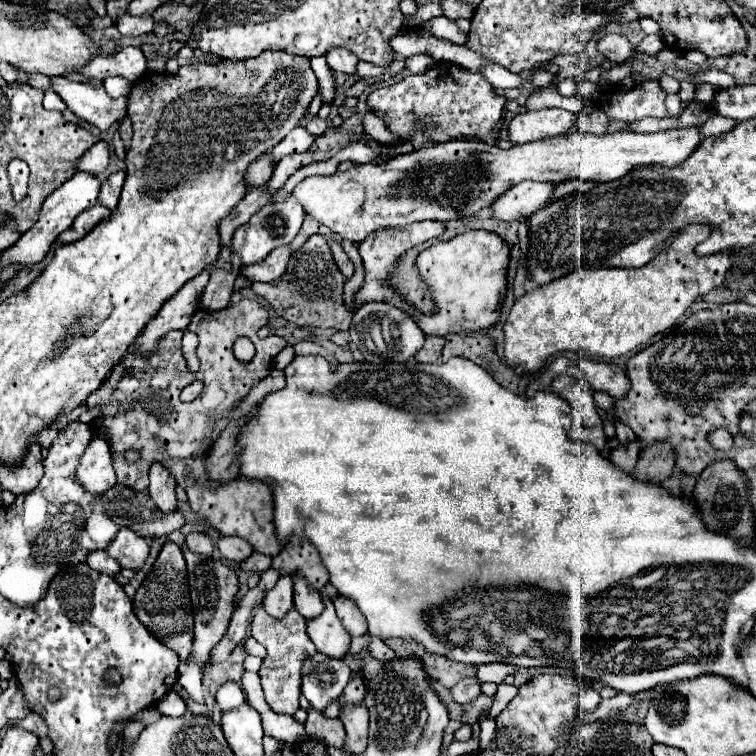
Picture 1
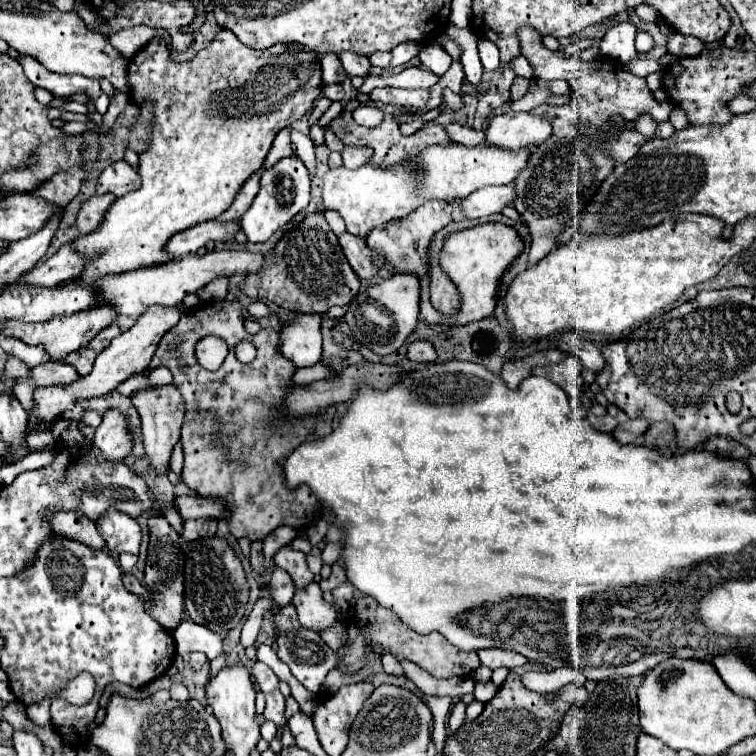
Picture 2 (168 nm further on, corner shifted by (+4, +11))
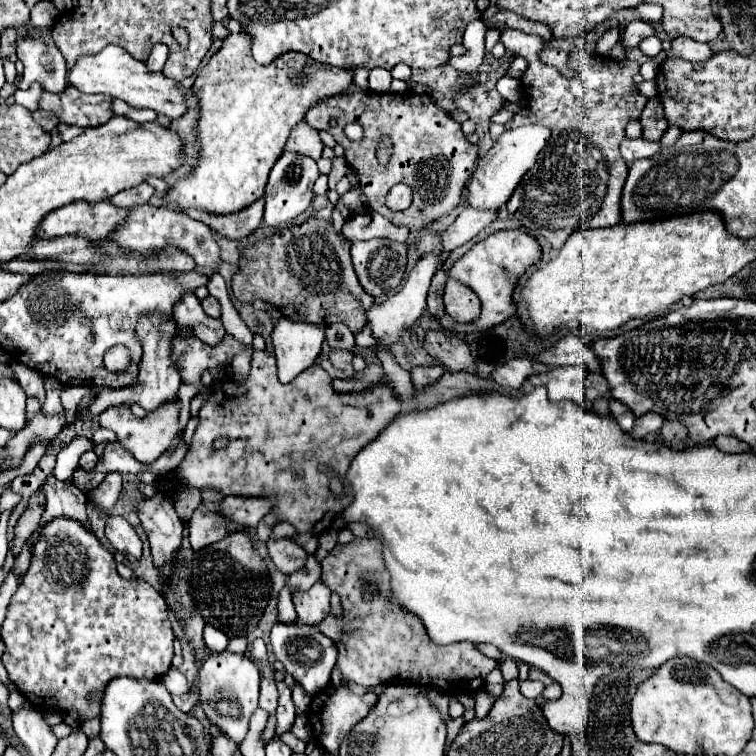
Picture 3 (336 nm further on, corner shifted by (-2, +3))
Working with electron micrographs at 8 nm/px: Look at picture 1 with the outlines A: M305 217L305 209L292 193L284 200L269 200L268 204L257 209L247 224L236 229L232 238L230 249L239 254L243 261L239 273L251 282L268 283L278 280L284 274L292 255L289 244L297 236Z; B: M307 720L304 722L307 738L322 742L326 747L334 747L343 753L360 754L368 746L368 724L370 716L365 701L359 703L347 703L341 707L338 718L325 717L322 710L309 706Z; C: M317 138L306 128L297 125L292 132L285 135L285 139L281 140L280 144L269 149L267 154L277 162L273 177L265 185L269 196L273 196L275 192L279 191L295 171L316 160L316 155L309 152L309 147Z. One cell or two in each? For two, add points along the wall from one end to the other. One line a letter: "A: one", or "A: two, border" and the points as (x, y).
A: two, border (288, 245), (275, 247), (260, 261), (243, 265)
B: two, border (338, 717), (345, 732), (342, 743), (345, 752)
C: two, border (308, 151), (285, 154), (276, 161)

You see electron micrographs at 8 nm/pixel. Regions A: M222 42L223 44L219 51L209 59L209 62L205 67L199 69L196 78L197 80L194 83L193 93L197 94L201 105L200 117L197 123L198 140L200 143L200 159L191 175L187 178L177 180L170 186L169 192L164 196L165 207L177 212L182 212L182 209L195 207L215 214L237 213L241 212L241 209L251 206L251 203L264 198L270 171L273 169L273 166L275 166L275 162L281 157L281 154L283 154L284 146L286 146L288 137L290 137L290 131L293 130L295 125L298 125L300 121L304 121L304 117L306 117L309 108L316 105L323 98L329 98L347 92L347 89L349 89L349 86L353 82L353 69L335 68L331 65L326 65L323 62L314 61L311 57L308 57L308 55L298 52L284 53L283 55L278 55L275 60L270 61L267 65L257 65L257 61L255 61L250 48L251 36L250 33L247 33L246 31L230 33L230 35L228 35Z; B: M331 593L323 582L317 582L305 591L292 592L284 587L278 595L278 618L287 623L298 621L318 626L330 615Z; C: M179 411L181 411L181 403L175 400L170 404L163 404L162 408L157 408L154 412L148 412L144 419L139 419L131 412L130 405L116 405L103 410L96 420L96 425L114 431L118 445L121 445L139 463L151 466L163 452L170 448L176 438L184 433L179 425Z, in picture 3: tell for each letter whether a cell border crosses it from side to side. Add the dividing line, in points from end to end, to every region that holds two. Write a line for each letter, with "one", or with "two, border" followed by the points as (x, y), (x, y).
A: one
B: two, border (292, 592), (291, 600), (297, 620)
C: one

